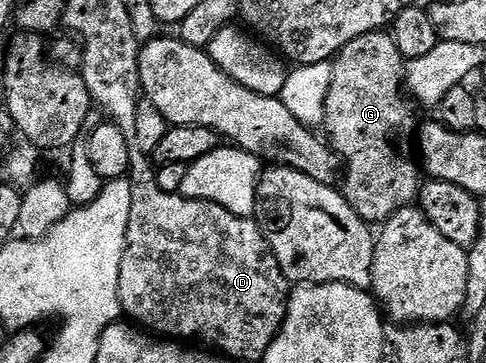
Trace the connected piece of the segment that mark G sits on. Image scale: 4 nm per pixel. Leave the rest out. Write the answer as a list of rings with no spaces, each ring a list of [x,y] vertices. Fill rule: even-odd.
[[[389,31],[368,33],[359,39],[351,39],[351,43],[347,43],[347,47],[343,47],[332,62],[331,91],[327,91],[323,129],[329,132],[328,144],[333,146],[343,162],[343,192],[347,203],[351,203],[364,221],[384,223],[399,210],[410,208],[420,198],[423,184],[423,173],[418,162],[408,161],[393,146],[393,136],[413,121],[414,106],[403,88],[406,62]]]

